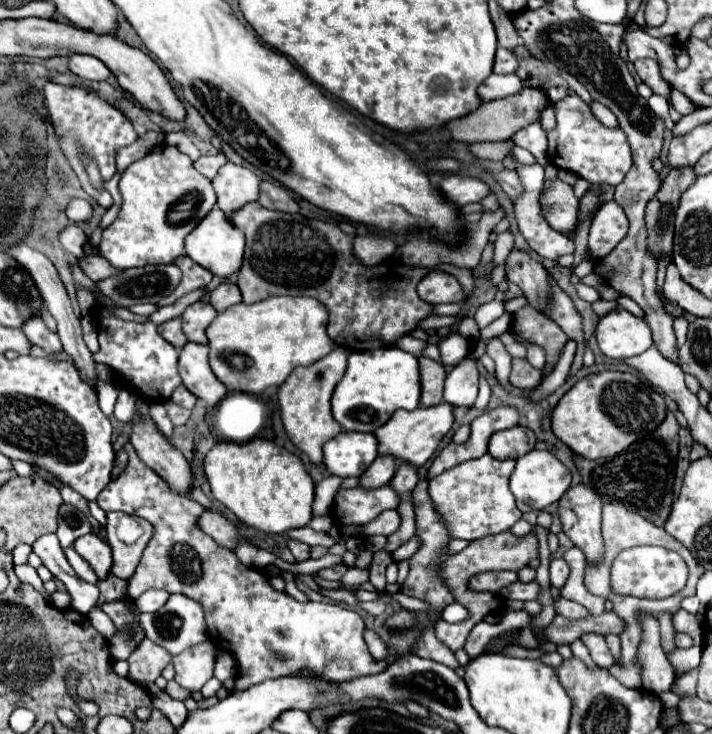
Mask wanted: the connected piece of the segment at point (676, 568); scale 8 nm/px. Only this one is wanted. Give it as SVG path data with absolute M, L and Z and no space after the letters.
M630 547L614 559L610 579L615 593L646 599L662 599L678 593L686 585L688 567L676 551L664 547Z

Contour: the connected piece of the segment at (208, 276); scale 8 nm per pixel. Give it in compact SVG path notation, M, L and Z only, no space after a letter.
M182 257L182 259L176 259L174 263L178 263L178 267L182 267L184 271L184 279L182 283L178 285L178 291L174 291L174 295L162 299L162 303L158 305L170 305L174 303L176 299L180 299L182 295L198 289L198 287L206 287L210 281L212 281L212 273L206 271L204 267L200 267L198 263L194 263L190 257Z

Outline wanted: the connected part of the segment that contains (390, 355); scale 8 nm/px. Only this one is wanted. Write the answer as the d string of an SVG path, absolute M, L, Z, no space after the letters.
M380 347L378 351L352 353L344 377L332 395L332 417L346 431L374 433L396 409L414 411L420 401L418 359L398 347Z

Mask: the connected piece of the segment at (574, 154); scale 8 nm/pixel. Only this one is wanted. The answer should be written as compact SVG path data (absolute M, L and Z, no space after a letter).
M568 95L556 103L556 127L548 131L548 161L558 167L576 173L592 185L616 187L630 169L630 143L622 129L606 129L590 113L588 103L578 95Z

